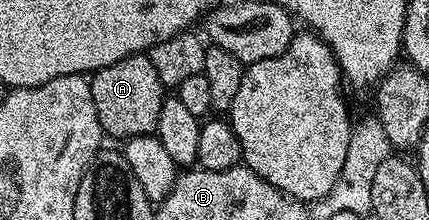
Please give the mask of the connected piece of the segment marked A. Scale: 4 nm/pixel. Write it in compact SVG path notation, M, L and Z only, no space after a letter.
M135 55L112 63L98 70L89 78L92 99L96 103L96 115L107 138L144 137L158 128L158 120L164 100L164 86L156 67L152 67L149 56Z

